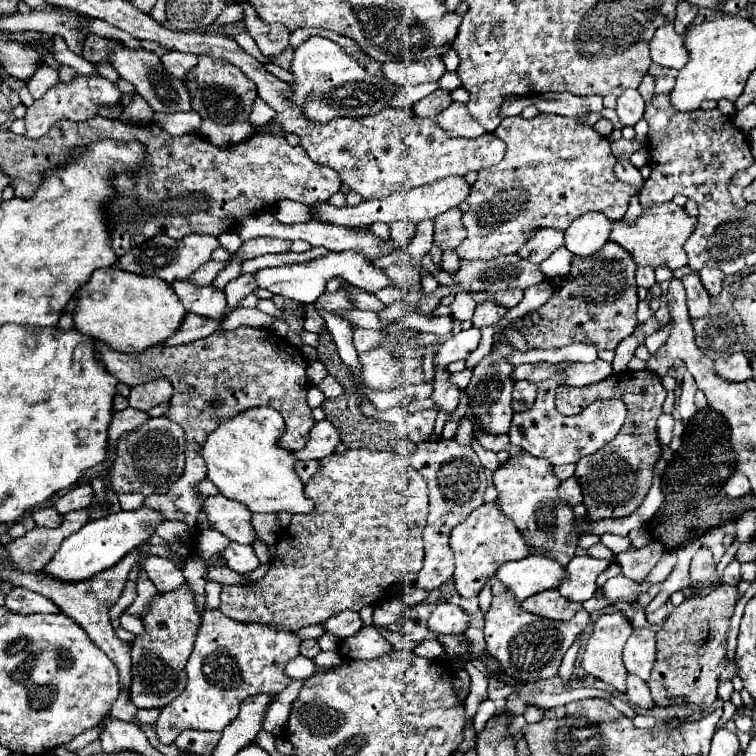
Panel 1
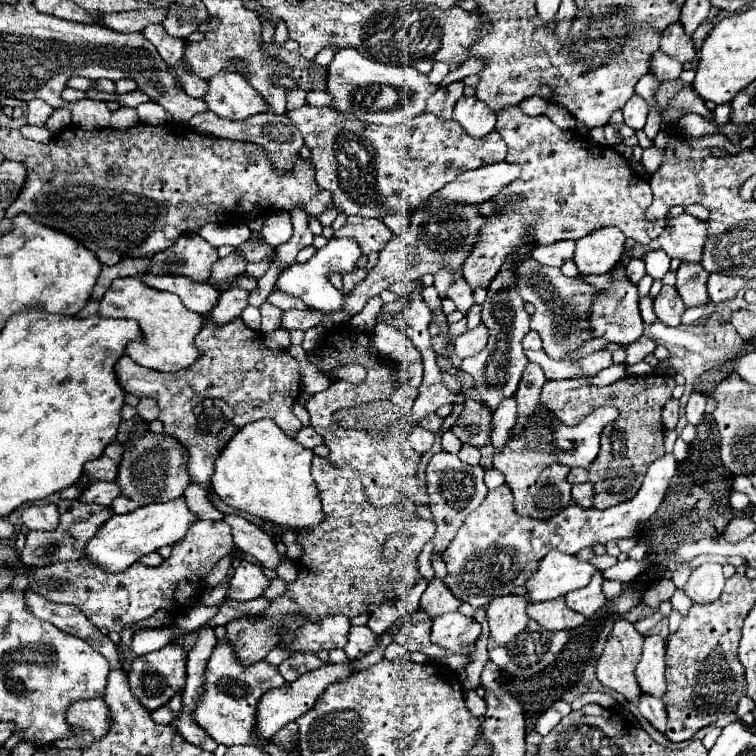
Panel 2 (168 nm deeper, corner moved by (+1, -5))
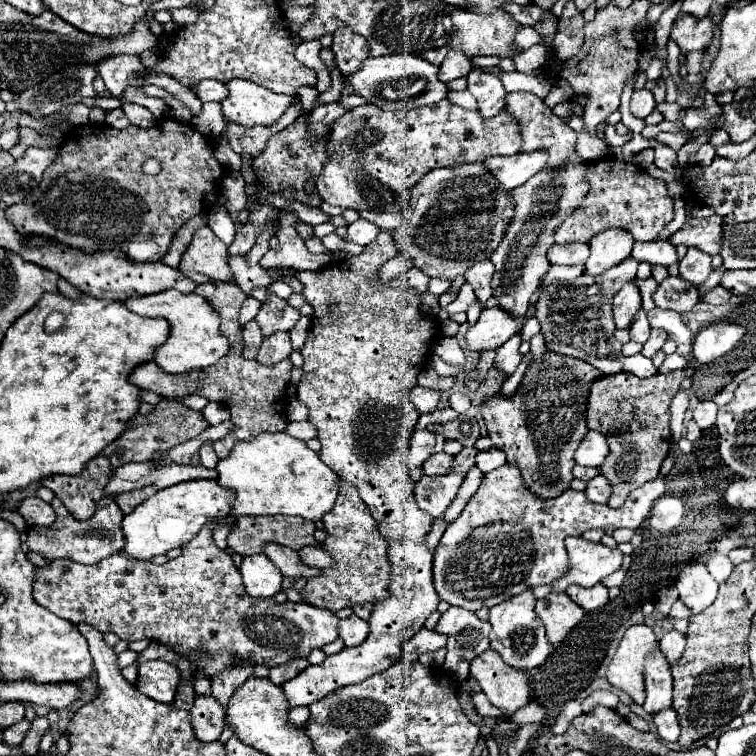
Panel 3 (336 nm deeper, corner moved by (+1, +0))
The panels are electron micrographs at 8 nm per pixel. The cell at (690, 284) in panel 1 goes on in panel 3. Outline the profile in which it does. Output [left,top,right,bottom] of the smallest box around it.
[678,247,712,285]

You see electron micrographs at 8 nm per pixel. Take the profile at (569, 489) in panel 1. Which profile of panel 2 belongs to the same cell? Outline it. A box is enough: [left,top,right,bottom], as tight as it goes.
[572,482,592,508]

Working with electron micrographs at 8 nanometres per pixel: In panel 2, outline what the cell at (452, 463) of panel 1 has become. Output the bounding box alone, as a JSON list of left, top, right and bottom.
[426,452,488,554]

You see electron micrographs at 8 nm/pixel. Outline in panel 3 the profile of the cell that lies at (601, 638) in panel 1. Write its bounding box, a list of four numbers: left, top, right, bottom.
[608,625,658,703]

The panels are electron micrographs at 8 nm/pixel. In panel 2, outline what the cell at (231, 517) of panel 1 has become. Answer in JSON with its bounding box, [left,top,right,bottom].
[222,514,282,570]

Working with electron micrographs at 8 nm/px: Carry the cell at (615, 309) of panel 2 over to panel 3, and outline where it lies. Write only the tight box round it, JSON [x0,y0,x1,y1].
[614,283,642,329]

